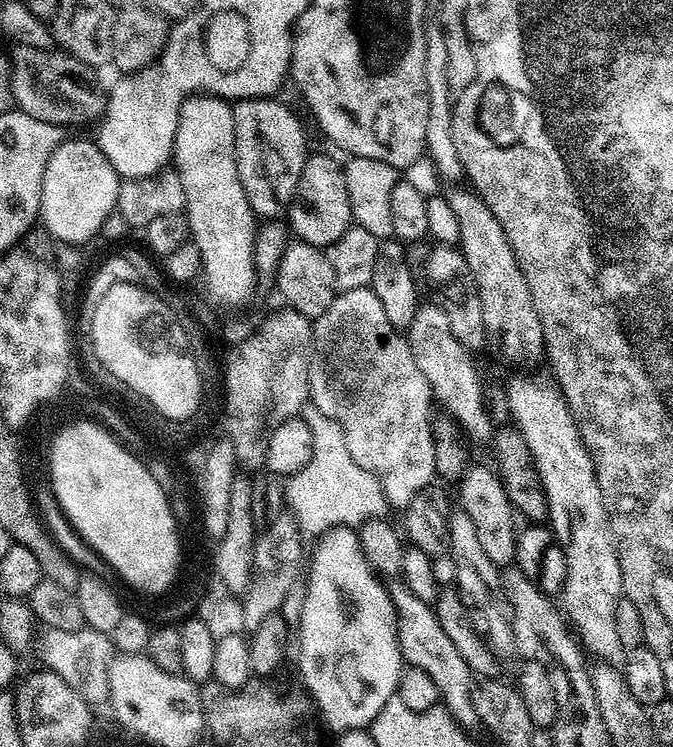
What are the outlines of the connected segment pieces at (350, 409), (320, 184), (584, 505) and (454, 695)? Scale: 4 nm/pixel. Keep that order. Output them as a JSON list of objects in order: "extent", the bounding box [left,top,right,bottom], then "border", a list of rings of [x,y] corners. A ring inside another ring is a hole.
[{"extent":[308,287,436,509],"border":[[[371,287],[340,292],[330,302],[326,314],[315,317],[308,360],[311,407],[322,410],[326,418],[338,422],[351,457],[362,470],[380,480],[389,509],[408,508],[414,494],[433,483],[436,476],[432,437],[434,401],[426,374],[422,374],[418,362],[414,362],[407,335],[390,326],[390,318],[386,318],[382,302],[378,302],[378,294],[374,294]]]},{"extent":[286,155,353,250],"border":[[[309,155],[308,161],[302,166],[302,178],[298,178],[298,186],[294,190],[294,198],[292,205],[288,207],[286,220],[297,241],[313,244],[321,250],[327,250],[334,242],[338,242],[342,234],[346,234],[348,228],[353,227],[350,194],[346,194],[346,178],[339,159],[336,161],[332,156]]]},{"extent":[507,376,626,666],"border":[[[516,376],[512,381],[507,381],[510,420],[522,434],[522,438],[526,438],[526,446],[530,446],[532,461],[540,475],[542,490],[548,499],[548,520],[551,527],[561,533],[568,532],[564,550],[568,563],[568,577],[562,593],[564,599],[562,608],[566,613],[567,623],[574,629],[579,643],[589,657],[597,656],[595,658],[597,661],[616,666],[623,661],[626,650],[622,642],[618,642],[618,633],[614,627],[614,606],[618,606],[622,598],[622,574],[618,566],[616,543],[612,541],[612,526],[608,512],[604,508],[600,479],[596,476],[588,447],[580,438],[580,431],[574,422],[572,411],[569,410],[566,398],[560,393],[560,387],[556,385],[555,379],[545,376]]]},{"extent":[391,582,481,730],"border":[[[403,582],[391,585],[392,606],[396,611],[396,637],[400,647],[403,663],[409,668],[421,668],[430,674],[434,686],[438,686],[444,711],[450,713],[457,724],[465,730],[479,729],[481,722],[472,701],[474,677],[470,666],[462,662],[462,654],[450,642],[450,637],[442,630],[442,622],[438,622],[436,609],[431,604],[422,602],[422,598],[414,598]]]}]

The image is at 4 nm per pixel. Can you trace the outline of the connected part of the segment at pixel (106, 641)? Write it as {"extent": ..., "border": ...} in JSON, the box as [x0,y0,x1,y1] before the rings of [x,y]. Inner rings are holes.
{"extent":[38,626,114,706],"border":[[[87,626],[78,630],[49,628],[41,633],[41,636],[40,633],[38,636],[40,660],[44,663],[41,665],[47,671],[58,674],[58,678],[62,678],[62,682],[66,682],[66,686],[74,689],[90,706],[97,706],[96,704],[100,703],[103,705],[107,701],[110,690],[108,671],[114,655],[111,635]]]}

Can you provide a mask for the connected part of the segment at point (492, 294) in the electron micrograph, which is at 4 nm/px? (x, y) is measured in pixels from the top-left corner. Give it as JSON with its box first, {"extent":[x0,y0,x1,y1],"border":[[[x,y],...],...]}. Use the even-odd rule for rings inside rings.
{"extent":[446,186,544,364],"border":[[[452,186],[450,190],[447,189],[446,195],[450,202],[451,209],[454,214],[458,214],[458,230],[460,231],[460,242],[458,245],[459,251],[464,253],[466,258],[466,266],[470,266],[470,274],[474,274],[474,286],[478,286],[478,298],[482,302],[482,322],[484,323],[484,335],[486,337],[487,347],[493,348],[502,359],[508,364],[536,364],[542,360],[544,356],[544,335],[542,334],[542,322],[538,318],[538,310],[534,310],[534,302],[530,298],[530,290],[526,286],[526,278],[522,274],[522,270],[518,266],[518,262],[514,258],[514,250],[510,246],[510,242],[506,238],[506,234],[502,230],[502,226],[498,222],[498,218],[494,218],[494,214],[490,210],[490,206],[486,206],[483,198],[476,193],[471,187],[456,188],[460,186]]]}

